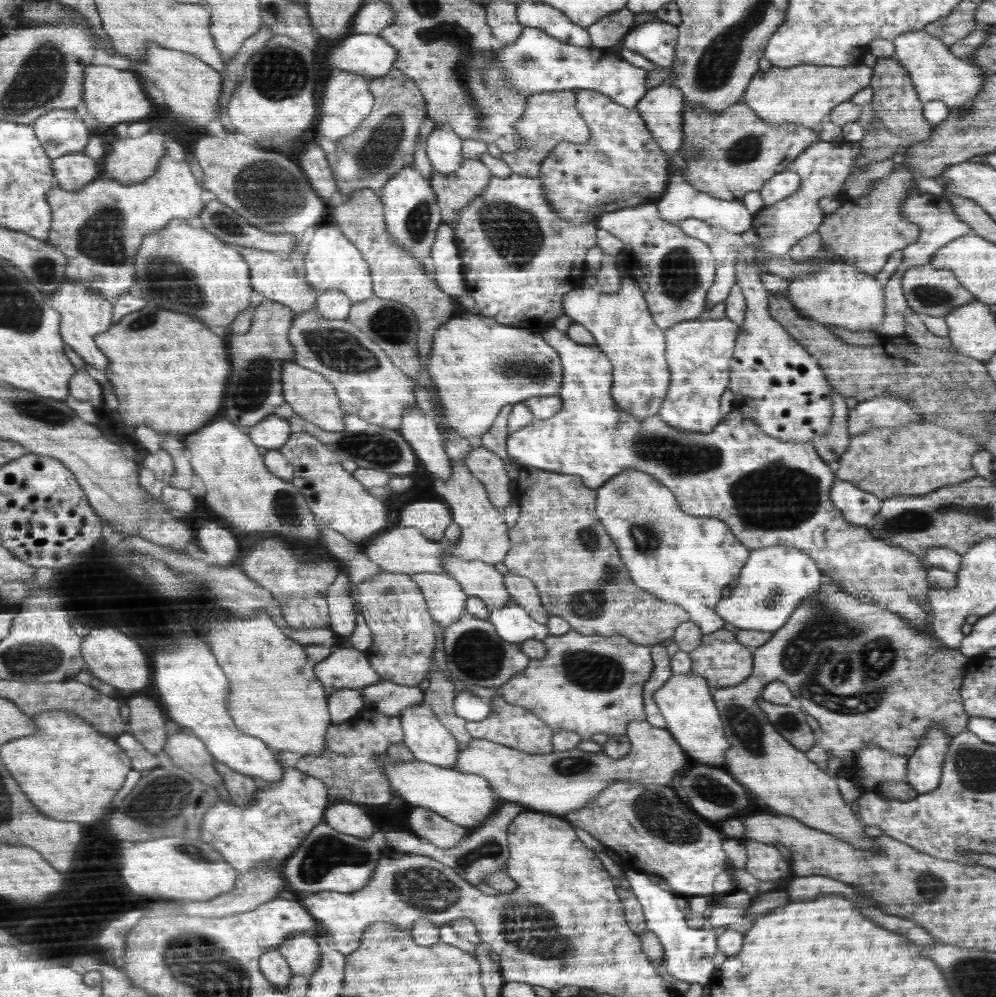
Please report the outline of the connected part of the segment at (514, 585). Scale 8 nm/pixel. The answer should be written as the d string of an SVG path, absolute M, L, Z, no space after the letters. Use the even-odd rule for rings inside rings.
M512 573L503 574L508 594L518 603L536 622L547 624L550 614L544 610L538 588L531 579Z

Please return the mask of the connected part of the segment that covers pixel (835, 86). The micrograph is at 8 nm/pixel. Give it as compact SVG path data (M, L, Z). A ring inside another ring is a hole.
M864 63L848 66L798 65L790 68L771 66L767 71L759 69L747 86L742 100L769 125L789 124L812 127L827 120L829 112L841 102L866 89L871 84L874 68Z

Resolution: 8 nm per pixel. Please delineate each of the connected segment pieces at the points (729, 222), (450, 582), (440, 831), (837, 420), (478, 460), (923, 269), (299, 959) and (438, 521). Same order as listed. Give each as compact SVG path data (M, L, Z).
M676 171L671 174L670 188L666 194L656 202L660 211L660 218L664 222L672 222L672 224L679 223L684 218L696 218L706 222L711 227L718 227L726 229L730 232L743 233L752 229L754 218L748 213L742 201L726 201L720 198L714 198L698 192L690 186L690 183L684 182L680 178L681 174Z
M430 572L412 574L411 577L422 591L428 612L439 626L449 627L466 614L468 596L451 575Z
M410 807L408 830L439 849L449 849L470 835L471 830L425 807Z
M832 389L831 397L834 398L834 414L831 416L830 429L822 437L816 437L813 445L819 457L827 464L836 464L841 454L848 448L851 441L847 427L848 407L845 398Z
M477 444L469 454L460 461L486 487L490 501L500 511L506 510L512 496L508 490L510 477L507 475L504 462L492 451Z
M930 263L908 269L903 276L903 291L910 309L922 316L942 318L950 315L952 310L974 302L977 298L956 278L953 270L940 269Z
M296 931L278 947L278 950L287 959L294 975L304 975L309 980L320 958L320 946L314 935Z
M421 500L402 506L399 524L402 527L418 528L428 539L436 542L443 540L445 530L450 526L450 512L438 500Z

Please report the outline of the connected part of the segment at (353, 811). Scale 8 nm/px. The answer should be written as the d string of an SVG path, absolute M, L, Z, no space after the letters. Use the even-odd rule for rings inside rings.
M338 802L328 806L327 823L341 833L367 839L378 827L362 806L350 802Z

